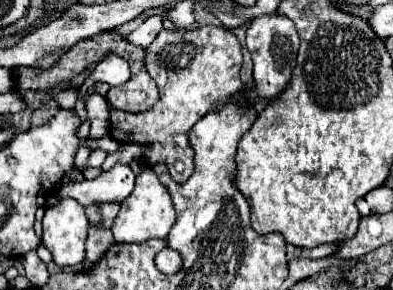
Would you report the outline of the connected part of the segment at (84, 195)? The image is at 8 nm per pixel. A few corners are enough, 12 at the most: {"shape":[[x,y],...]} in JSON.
{"shape":[[115,164],[95,180],[63,182],[55,198],[121,202],[135,174]]}

